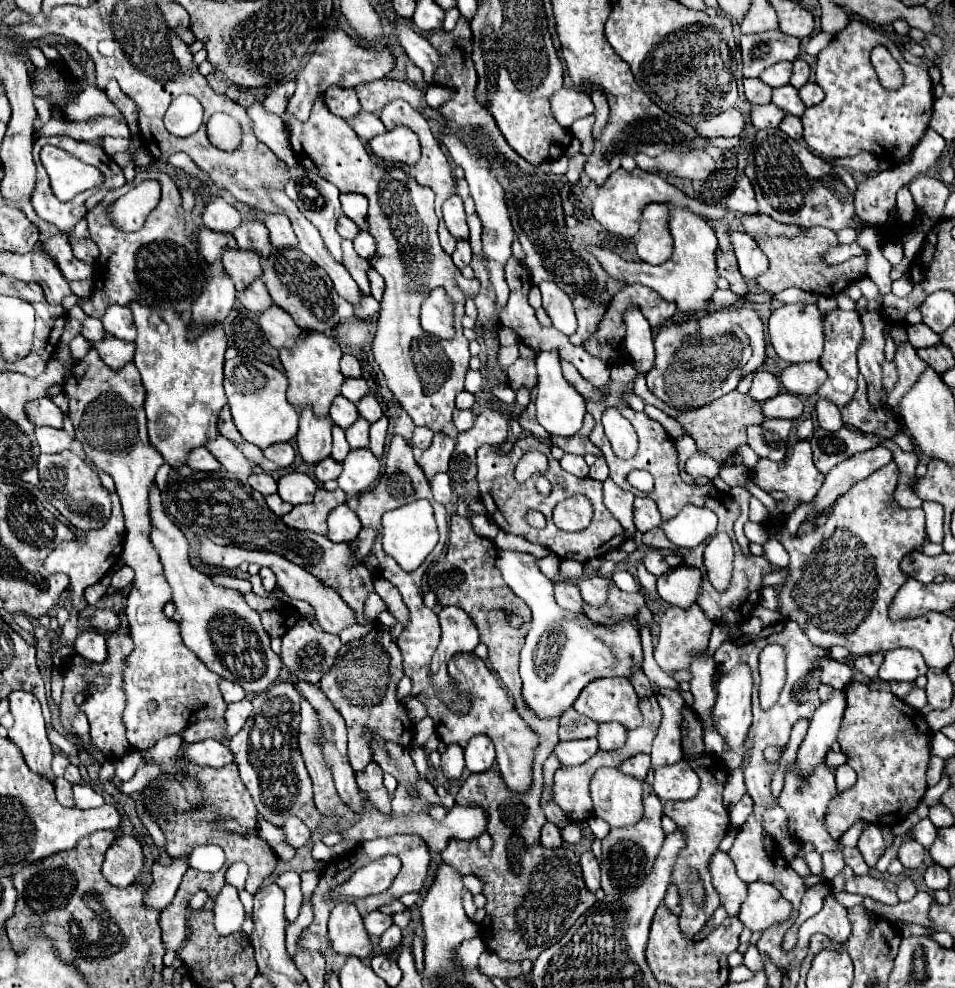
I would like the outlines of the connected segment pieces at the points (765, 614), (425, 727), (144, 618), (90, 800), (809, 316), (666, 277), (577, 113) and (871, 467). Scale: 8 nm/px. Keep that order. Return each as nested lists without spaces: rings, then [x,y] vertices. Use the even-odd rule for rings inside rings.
[[[757,606],[757,608],[753,610],[753,616],[759,616],[759,618],[763,620],[763,624],[767,624],[767,626],[781,620],[781,614],[779,614],[777,610],[767,610],[767,608],[763,608],[763,606]]]
[[[427,716],[423,718],[421,722],[415,724],[415,742],[419,746],[425,746],[425,742],[429,740],[429,736],[435,732],[435,726],[433,726],[433,720]]]
[[[89,352],[83,360],[73,364],[71,376],[75,384],[63,384],[63,388],[67,394],[73,394],[69,418],[75,428],[75,438],[83,444],[87,462],[113,478],[123,504],[127,534],[121,562],[135,570],[135,582],[131,584],[125,608],[135,650],[125,662],[123,690],[127,694],[127,706],[123,722],[127,726],[129,744],[133,744],[135,750],[147,750],[167,734],[179,734],[199,720],[223,718],[227,704],[219,690],[219,674],[207,670],[207,666],[187,650],[179,634],[179,624],[163,614],[163,606],[171,600],[171,588],[165,580],[159,554],[149,540],[149,492],[163,458],[149,444],[143,410],[145,388],[139,372],[133,362],[121,370],[111,370],[97,352]],[[151,704],[155,706],[153,712],[149,712]]]
[[[75,784],[73,786],[73,796],[75,796],[75,804],[77,808],[81,810],[87,810],[87,808],[97,808],[97,806],[103,806],[105,800],[101,794],[97,794],[91,786],[87,784]]]
[[[785,304],[773,310],[769,324],[769,340],[777,352],[777,356],[785,362],[811,362],[819,360],[823,354],[823,316],[817,304]]]
[[[671,208],[669,228],[675,240],[675,250],[667,262],[657,266],[645,264],[645,262],[625,262],[611,250],[603,250],[599,246],[589,246],[589,252],[595,254],[595,258],[601,262],[601,266],[607,270],[611,278],[627,284],[643,284],[655,290],[667,302],[675,302],[681,314],[697,314],[701,310],[707,310],[713,298],[713,292],[717,290],[717,280],[719,280],[719,272],[715,264],[717,238],[713,228],[707,226],[707,222],[703,220],[703,216],[687,208]]]
[[[561,88],[559,92],[555,92],[551,98],[551,108],[555,120],[567,130],[575,120],[593,114],[593,102],[589,94],[575,88]]]
[[[877,446],[873,450],[855,454],[853,458],[835,466],[825,476],[825,482],[813,500],[815,512],[823,512],[823,510],[831,508],[835,504],[835,498],[839,498],[839,494],[845,494],[855,482],[867,478],[869,474],[873,474],[881,466],[889,464],[891,460],[893,460],[891,452],[885,446]]]

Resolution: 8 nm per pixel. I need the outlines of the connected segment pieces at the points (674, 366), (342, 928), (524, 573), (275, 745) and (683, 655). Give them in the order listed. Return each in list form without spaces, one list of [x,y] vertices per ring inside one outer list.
[[[741,304],[737,308],[715,308],[713,312],[705,314],[703,318],[693,316],[693,320],[683,322],[683,324],[665,324],[659,334],[655,336],[655,364],[647,372],[647,388],[663,400],[667,406],[675,410],[695,410],[701,406],[711,404],[713,400],[729,394],[731,390],[737,388],[739,380],[757,370],[763,360],[765,360],[765,334],[763,334],[763,322],[759,314],[749,306]]]
[[[341,902],[329,916],[329,940],[337,954],[357,956],[361,960],[371,956],[373,944],[363,926],[363,918],[349,902]]]
[[[499,550],[497,568],[501,570],[507,586],[519,598],[523,598],[523,602],[533,612],[531,630],[521,650],[523,662],[519,664],[519,674],[521,696],[537,718],[559,718],[573,706],[583,686],[587,686],[591,680],[605,676],[629,678],[631,668],[641,666],[643,652],[635,620],[601,626],[593,624],[585,616],[559,608],[553,598],[553,582],[541,574],[539,560],[533,554]]]
[[[273,684],[269,690],[253,698],[253,714],[239,734],[229,740],[233,762],[239,766],[243,784],[247,786],[257,812],[271,824],[283,826],[287,816],[297,816],[309,830],[317,830],[321,814],[313,804],[311,778],[303,764],[297,734],[299,734],[299,702],[301,694],[293,684]]]
[[[693,604],[687,610],[667,608],[659,622],[661,632],[659,632],[659,642],[655,646],[655,660],[661,666],[661,670],[667,674],[673,674],[675,670],[687,670],[691,666],[691,658],[705,652],[713,626],[715,624],[705,618],[703,610],[697,604]]]

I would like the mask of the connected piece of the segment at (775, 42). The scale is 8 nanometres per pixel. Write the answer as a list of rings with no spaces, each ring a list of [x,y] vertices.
[[[779,30],[741,36],[743,76],[759,78],[765,68],[777,64],[779,60],[795,60],[799,54],[799,46],[799,38],[787,36]]]

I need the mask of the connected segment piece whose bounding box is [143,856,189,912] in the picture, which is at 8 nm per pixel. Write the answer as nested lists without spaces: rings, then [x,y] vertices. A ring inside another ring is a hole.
[[[189,856],[177,858],[177,860],[169,862],[167,866],[161,866],[157,862],[151,866],[155,886],[151,886],[147,890],[147,894],[143,896],[147,910],[159,910],[161,912],[173,902],[173,896],[179,888],[179,882],[187,870],[187,858]]]

